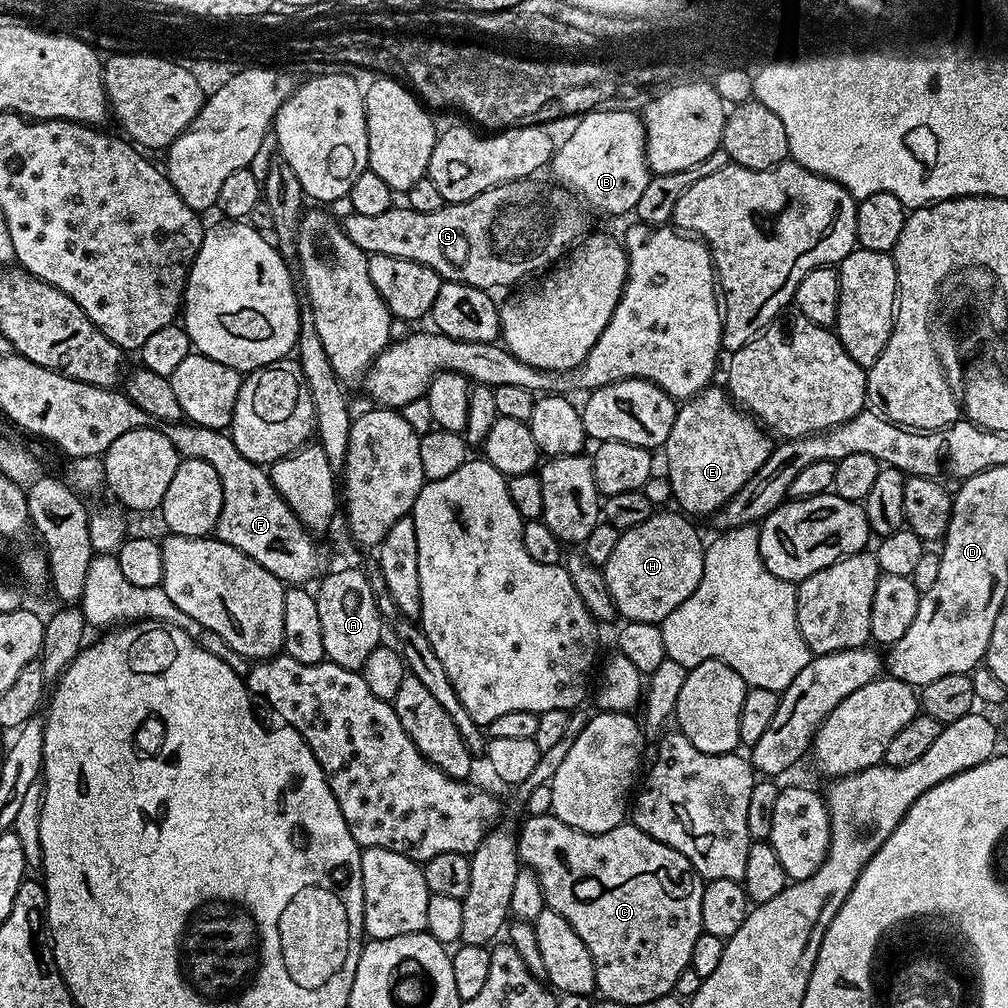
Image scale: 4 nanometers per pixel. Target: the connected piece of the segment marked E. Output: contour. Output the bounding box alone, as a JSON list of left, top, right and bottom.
[662,387,774,517]

